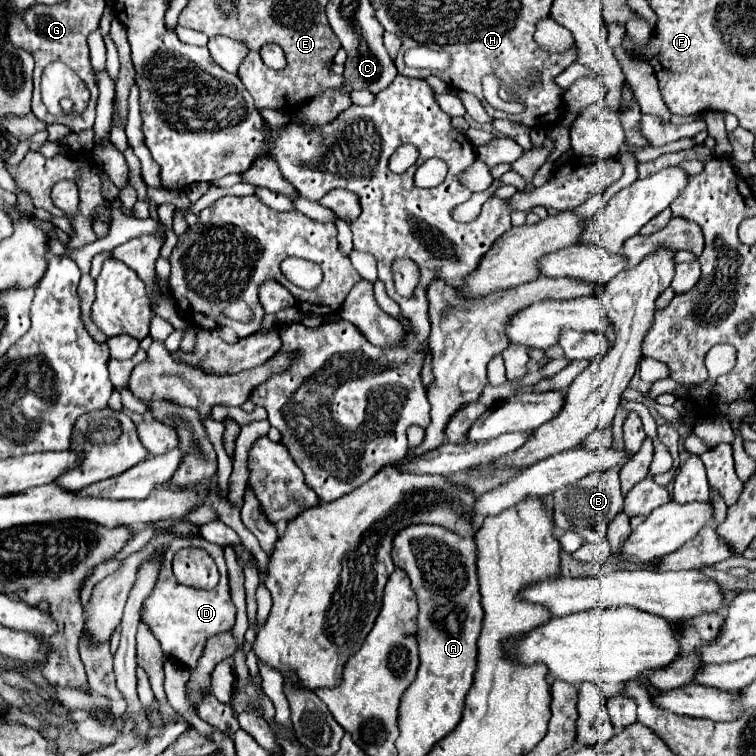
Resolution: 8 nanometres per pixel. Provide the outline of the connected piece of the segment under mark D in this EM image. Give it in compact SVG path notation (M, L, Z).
M201 536L189 538L189 546L205 548L213 558L219 568L221 580L213 590L199 590L199 588L189 588L183 586L175 580L171 572L171 556L181 548L181 538L175 538L171 546L167 548L163 556L163 566L159 572L159 580L151 592L151 596L145 600L141 608L141 620L149 624L153 636L159 640L163 654L167 658L177 658L181 664L185 664L189 670L197 668L197 660L201 658L201 652L207 644L207 640L219 632L227 632L235 624L235 604L229 594L229 584L227 584L227 568L225 568L225 558L223 558L223 548L219 544L207 542Z

